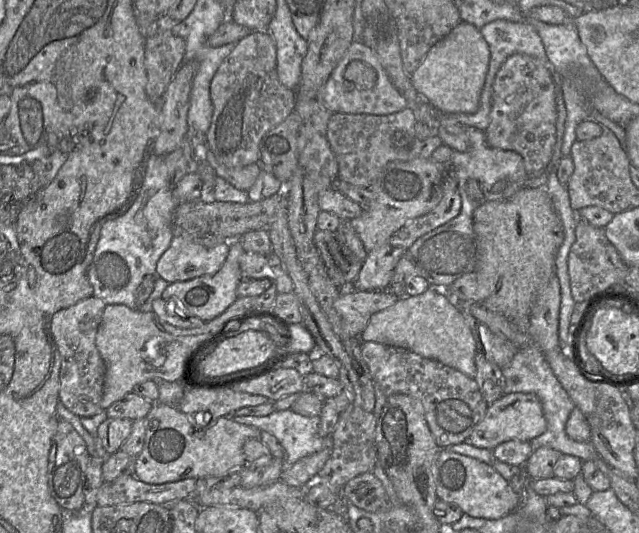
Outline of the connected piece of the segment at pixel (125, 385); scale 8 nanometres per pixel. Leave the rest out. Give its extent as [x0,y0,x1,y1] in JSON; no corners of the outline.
[96,297,256,407]

